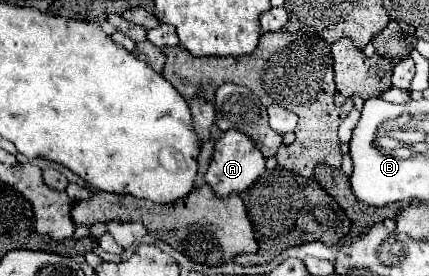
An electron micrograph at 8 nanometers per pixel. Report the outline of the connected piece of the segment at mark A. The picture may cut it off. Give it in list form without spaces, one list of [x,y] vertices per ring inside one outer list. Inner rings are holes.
[[[227,131],[221,133],[221,137],[215,141],[215,151],[209,169],[205,173],[205,181],[211,185],[213,193],[219,199],[225,199],[233,193],[243,193],[245,189],[249,189],[263,175],[263,171],[265,171],[265,157],[251,143],[251,139],[247,139],[247,135],[239,131]]]

